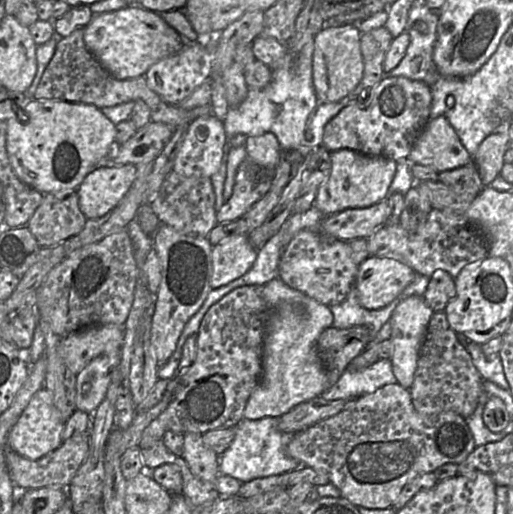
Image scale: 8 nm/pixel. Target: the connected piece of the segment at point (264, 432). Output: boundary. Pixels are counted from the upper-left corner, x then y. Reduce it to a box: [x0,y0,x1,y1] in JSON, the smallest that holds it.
[219,417,302,484]

